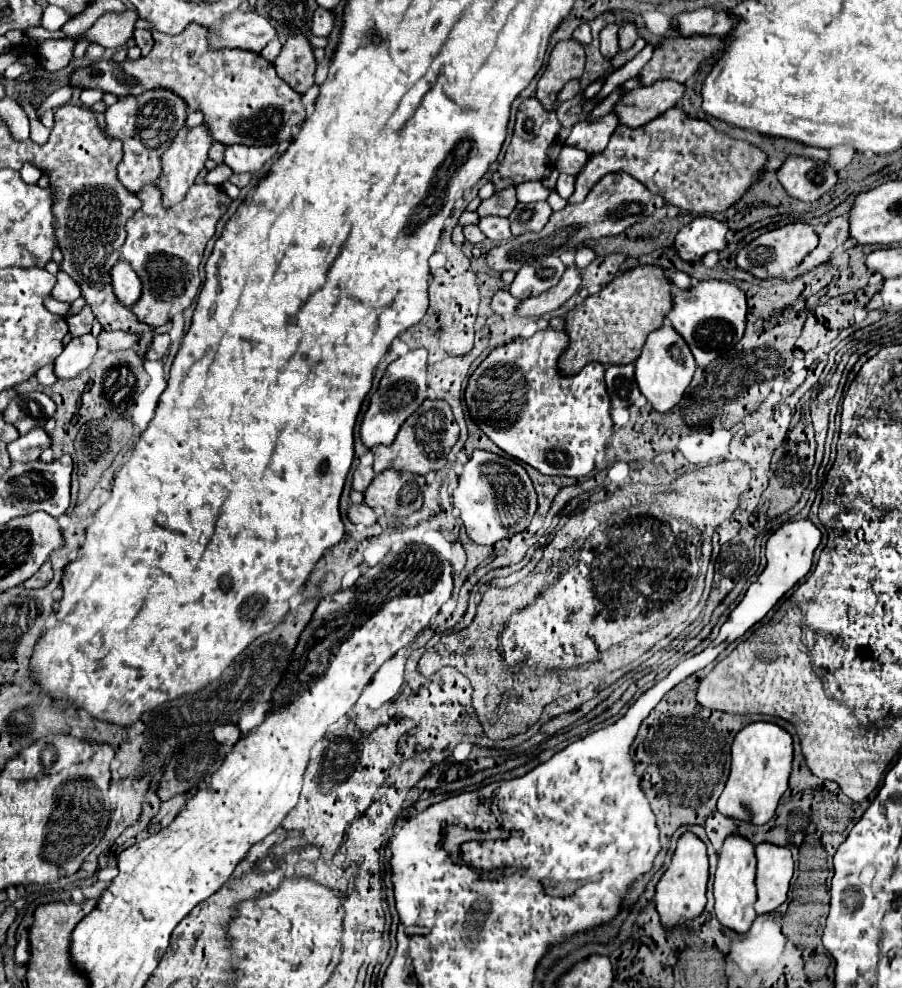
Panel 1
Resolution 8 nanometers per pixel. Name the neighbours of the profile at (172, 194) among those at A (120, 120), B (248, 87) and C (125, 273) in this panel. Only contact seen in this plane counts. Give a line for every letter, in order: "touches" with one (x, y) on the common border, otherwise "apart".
A: touches (164, 152)
B: touches (209, 130)
C: apart

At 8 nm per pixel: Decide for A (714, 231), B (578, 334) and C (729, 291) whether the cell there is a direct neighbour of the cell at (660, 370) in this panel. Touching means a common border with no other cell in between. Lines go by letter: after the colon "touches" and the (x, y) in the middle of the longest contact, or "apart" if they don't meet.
A: apart
B: touches (646, 339)
C: touches (685, 341)

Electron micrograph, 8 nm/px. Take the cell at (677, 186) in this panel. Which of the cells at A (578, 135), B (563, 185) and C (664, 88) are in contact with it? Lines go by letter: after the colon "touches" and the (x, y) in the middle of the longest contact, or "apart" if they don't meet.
A: touches (607, 143)
B: touches (573, 188)
C: touches (649, 121)

